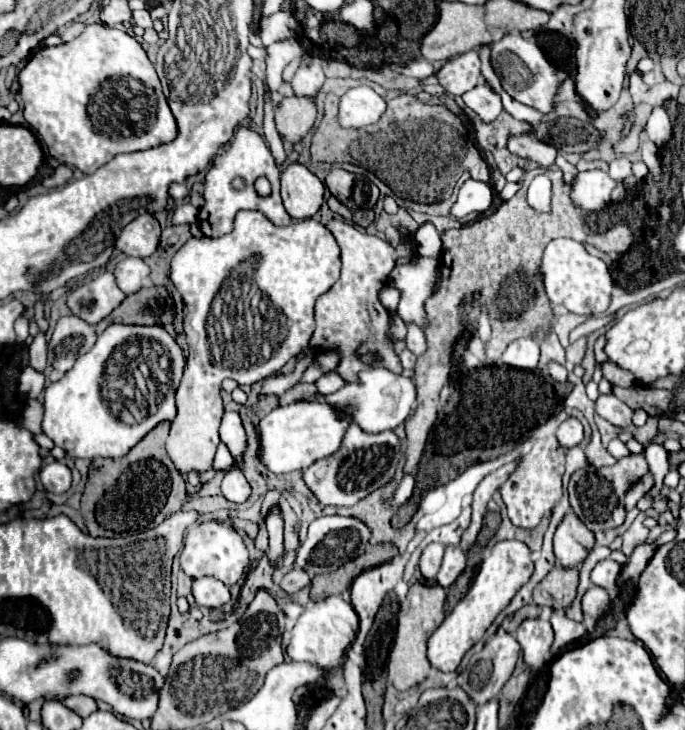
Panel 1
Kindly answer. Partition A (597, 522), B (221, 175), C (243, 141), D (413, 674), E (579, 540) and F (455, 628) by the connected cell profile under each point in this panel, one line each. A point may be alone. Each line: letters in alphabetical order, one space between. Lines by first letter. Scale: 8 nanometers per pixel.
A
B C
D
E
F

